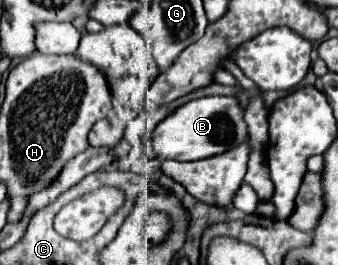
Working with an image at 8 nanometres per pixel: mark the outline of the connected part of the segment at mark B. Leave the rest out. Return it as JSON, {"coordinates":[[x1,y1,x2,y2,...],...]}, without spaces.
{"coordinates":[[203,97,185,103,167,119,163,119,153,131,153,147,157,159,175,161,199,161,215,157,247,141,249,131,243,121,243,107,235,97]]}

